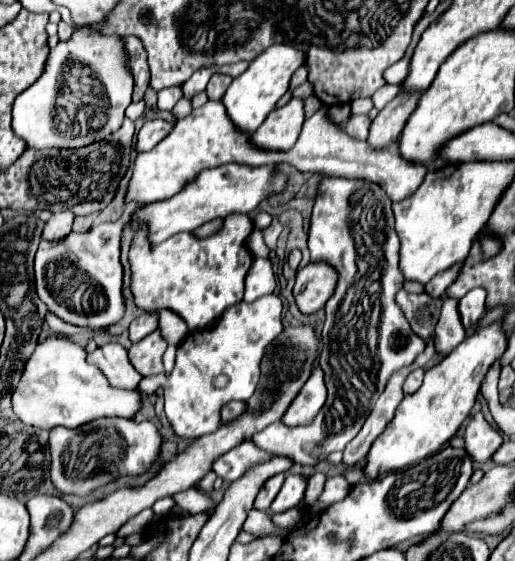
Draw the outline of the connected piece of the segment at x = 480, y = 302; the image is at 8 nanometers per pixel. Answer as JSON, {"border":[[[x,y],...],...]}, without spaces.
{"border":[[[473,289],[465,297],[459,299],[459,313],[461,313],[461,323],[465,329],[473,327],[479,317],[485,311],[485,291],[483,289]]]}

